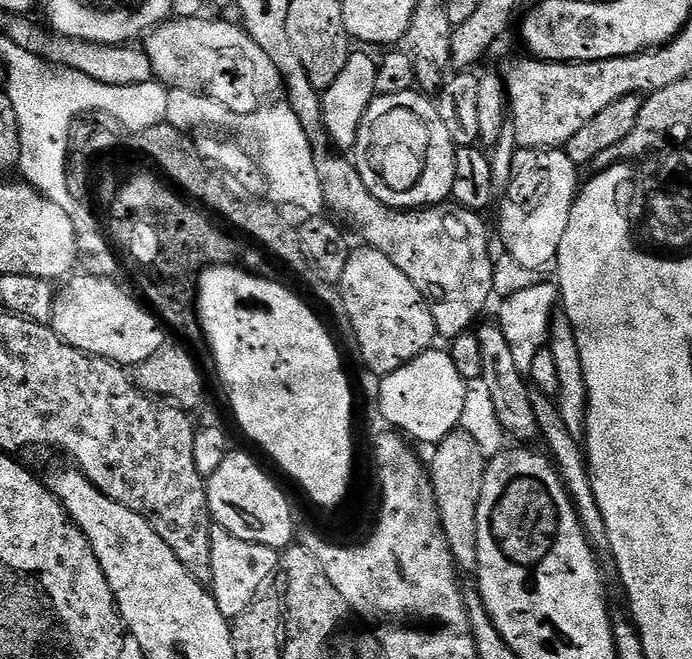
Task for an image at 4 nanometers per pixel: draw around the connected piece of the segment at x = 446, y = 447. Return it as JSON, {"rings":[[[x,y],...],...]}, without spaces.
{"rings":[[[462,430],[448,435],[441,443],[435,445],[430,460],[432,488],[436,492],[436,510],[440,517],[440,525],[444,531],[446,542],[452,551],[452,559],[457,569],[475,573],[478,562],[478,502],[482,498],[482,482],[486,458],[482,450],[478,450],[478,442],[470,438]]]}

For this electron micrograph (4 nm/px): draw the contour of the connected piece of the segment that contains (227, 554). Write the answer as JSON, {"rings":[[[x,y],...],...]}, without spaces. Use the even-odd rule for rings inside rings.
{"rings":[[[213,527],[210,542],[210,591],[214,602],[218,602],[218,610],[222,610],[227,620],[234,622],[249,611],[247,608],[255,602],[260,587],[275,577],[279,561],[280,552],[277,549],[262,546],[258,542],[242,542],[242,538],[234,538],[234,534],[225,528]]]}

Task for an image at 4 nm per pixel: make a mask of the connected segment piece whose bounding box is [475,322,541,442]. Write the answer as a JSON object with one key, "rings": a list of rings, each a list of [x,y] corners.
{"rings":[[[481,323],[475,329],[478,338],[478,350],[482,358],[482,381],[483,391],[487,392],[494,414],[498,414],[498,422],[502,430],[516,442],[532,442],[541,439],[538,421],[534,416],[534,407],[530,404],[530,384],[525,373],[518,370],[514,363],[514,353],[510,351],[510,342],[506,342],[506,334],[502,334],[499,323]]]}

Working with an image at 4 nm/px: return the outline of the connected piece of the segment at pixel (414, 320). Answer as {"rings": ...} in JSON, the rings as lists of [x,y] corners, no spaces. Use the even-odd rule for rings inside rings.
{"rings":[[[367,246],[359,247],[349,251],[338,287],[346,306],[347,327],[352,327],[356,335],[356,348],[365,366],[376,378],[383,378],[433,347],[436,327],[418,286],[386,254]]]}

